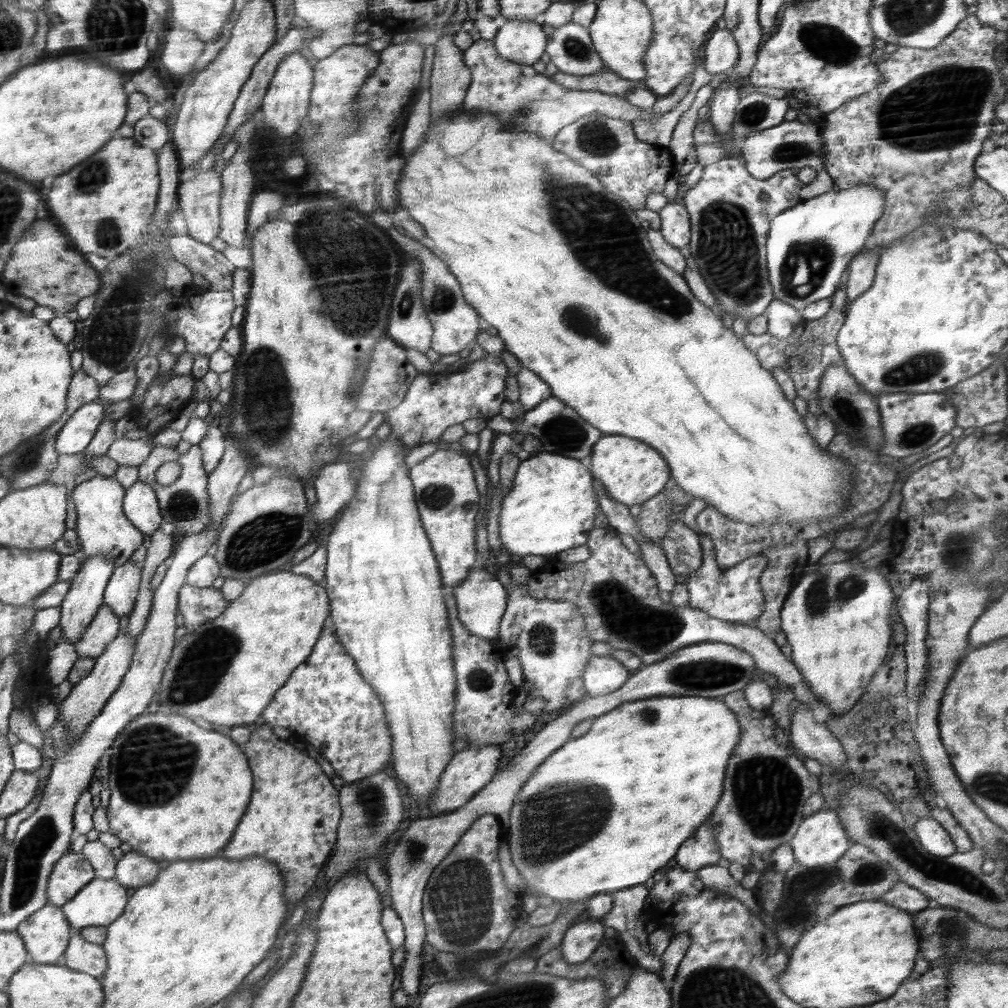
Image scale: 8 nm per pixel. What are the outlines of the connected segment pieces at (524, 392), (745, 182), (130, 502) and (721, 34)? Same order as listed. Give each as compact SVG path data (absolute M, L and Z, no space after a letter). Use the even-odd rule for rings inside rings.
M520 367L515 377L520 387L518 405L525 411L532 410L542 400L553 396L551 386L544 382L537 373L528 370L526 367Z
M724 158L703 168L702 178L690 189L685 190L684 202L692 222L692 240L685 252L692 256L710 292L716 297L715 311L724 316L736 314L744 320L752 319L765 312L772 304L774 294L768 282L766 266L766 241L770 232L770 221L786 209L800 204L800 190L804 183L796 172L788 169L773 174L766 180L754 178L741 158Z
M138 479L138 483L127 489L125 512L146 535L153 535L161 528L163 514L158 492L154 486Z
M727 29L711 34L704 54L704 70L710 75L730 74L738 63L739 51L732 33Z

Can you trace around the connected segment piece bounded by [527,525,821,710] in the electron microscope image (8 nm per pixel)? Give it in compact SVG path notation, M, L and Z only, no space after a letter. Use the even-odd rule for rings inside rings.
M613 527L594 528L589 534L586 546L590 549L590 558L584 562L569 564L566 570L560 572L544 572L544 594L542 594L542 574L531 575L527 581L528 594L534 598L558 600L560 602L572 602L578 606L578 610L585 616L585 634L594 641L607 642L616 650L628 650L634 656L640 658L642 666L654 664L677 650L684 649L690 644L706 641L725 642L732 646L741 648L754 657L754 666L768 672L778 678L780 684L788 685L795 694L795 701L808 705L810 709L816 708L821 702L814 694L813 690L806 683L804 676L798 670L796 664L780 650L774 639L762 633L756 627L740 625L738 623L726 623L725 620L714 617L706 613L704 609L686 606L666 604L660 600L658 590L656 590L657 577L652 576L652 571L647 564L642 561L641 556L632 554L627 547L622 544L621 534Z

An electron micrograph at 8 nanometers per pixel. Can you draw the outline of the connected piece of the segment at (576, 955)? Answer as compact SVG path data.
M591 920L573 924L561 941L561 950L570 964L586 962L604 940L605 924Z

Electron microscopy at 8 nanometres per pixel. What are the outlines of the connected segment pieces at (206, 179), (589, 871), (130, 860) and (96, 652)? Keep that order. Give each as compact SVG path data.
M210 170L181 184L179 206L186 218L189 233L210 244L222 232L223 174Z
M694 695L666 696L650 698L650 700L636 700L622 704L614 710L592 719L592 726L586 734L570 739L564 745L538 766L530 778L520 787L514 797L511 810L506 816L508 825L507 845L512 854L512 862L519 870L520 876L530 892L522 895L522 906L527 913L540 906L540 898L552 898L555 903L565 905L569 902L584 902L602 893L614 893L620 889L628 889L634 885L642 885L652 879L652 874L664 866L680 848L684 840L688 840L696 828L712 814L716 802L722 794L722 780L724 780L724 762L733 756L738 744L741 744L741 724L737 714L726 706L720 698L702 698Z
M132 850L120 854L116 879L124 886L140 888L156 882L162 870L164 868L158 860Z
M105 604L98 611L96 620L90 624L89 630L86 630L87 634L81 637L82 641L75 644L78 654L82 659L102 656L120 634L120 628L122 617L110 605Z

